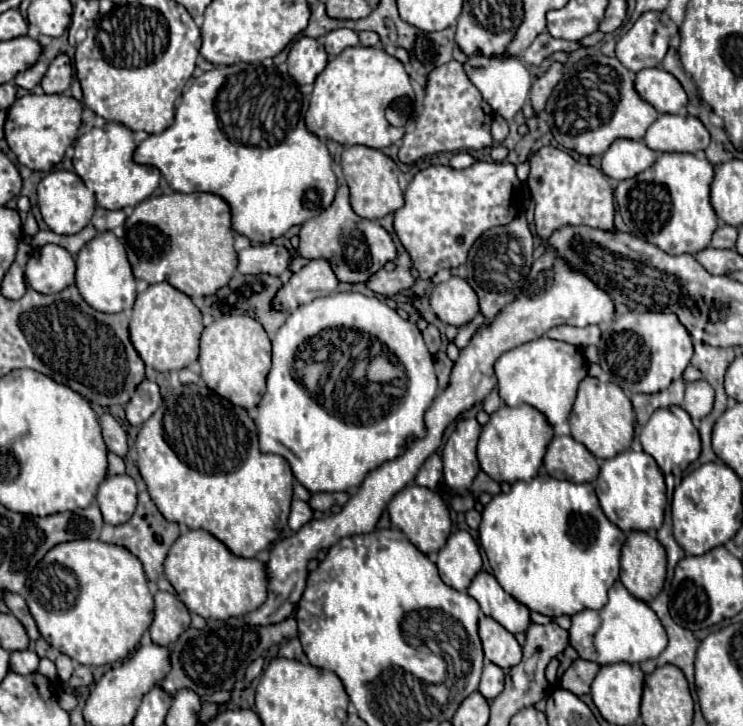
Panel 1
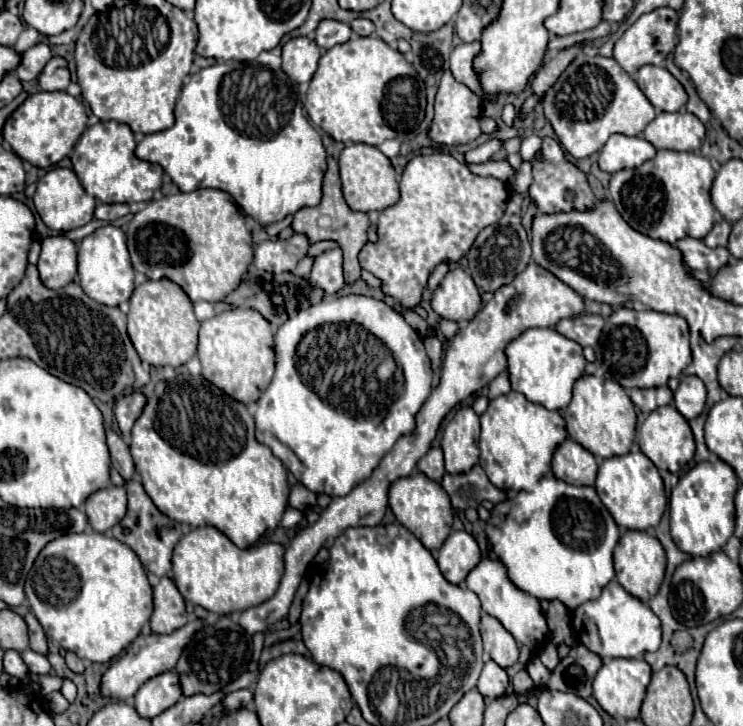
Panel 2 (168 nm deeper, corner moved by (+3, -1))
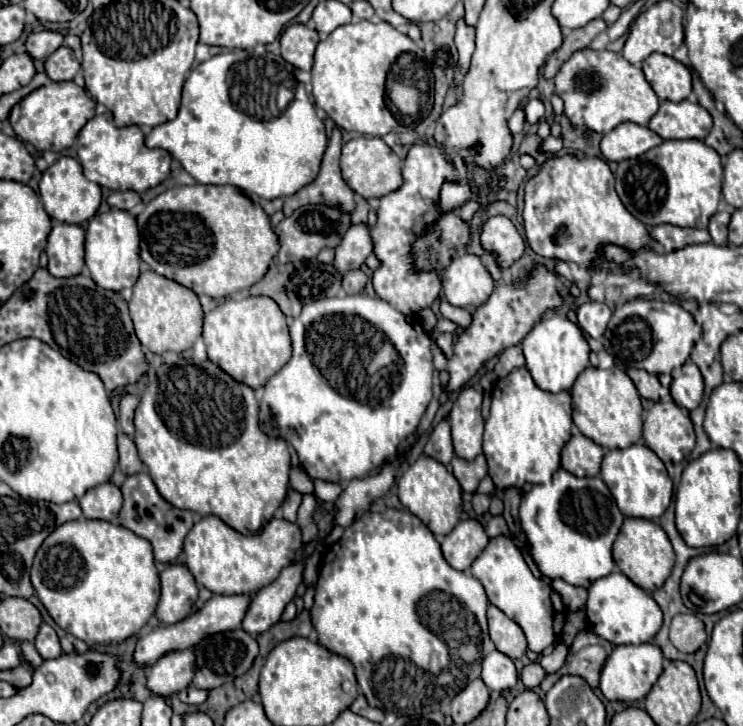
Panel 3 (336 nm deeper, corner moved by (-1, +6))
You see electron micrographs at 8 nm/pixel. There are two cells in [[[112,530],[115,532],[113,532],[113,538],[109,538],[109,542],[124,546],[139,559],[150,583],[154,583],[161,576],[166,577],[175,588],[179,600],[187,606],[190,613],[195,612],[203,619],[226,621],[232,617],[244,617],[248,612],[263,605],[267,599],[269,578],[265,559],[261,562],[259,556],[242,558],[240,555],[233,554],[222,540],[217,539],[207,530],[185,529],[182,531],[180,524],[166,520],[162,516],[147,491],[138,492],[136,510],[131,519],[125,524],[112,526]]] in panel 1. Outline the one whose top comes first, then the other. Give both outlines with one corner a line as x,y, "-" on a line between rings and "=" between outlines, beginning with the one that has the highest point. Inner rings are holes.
144,491
138,492
136,510
131,519
125,524
112,526
112,530
115,532
113,532
113,538
109,538
109,542
117,544
117,546
124,546
131,551
142,562
148,581
154,583
156,579
164,576
165,559
175,540
179,539
182,527
180,524
166,520
147,491
=
185,529
168,552
164,577
190,613
195,612
210,621
226,621
232,617
244,617
267,599
269,578
266,560
261,562
260,558
242,558
233,554
222,540
207,530

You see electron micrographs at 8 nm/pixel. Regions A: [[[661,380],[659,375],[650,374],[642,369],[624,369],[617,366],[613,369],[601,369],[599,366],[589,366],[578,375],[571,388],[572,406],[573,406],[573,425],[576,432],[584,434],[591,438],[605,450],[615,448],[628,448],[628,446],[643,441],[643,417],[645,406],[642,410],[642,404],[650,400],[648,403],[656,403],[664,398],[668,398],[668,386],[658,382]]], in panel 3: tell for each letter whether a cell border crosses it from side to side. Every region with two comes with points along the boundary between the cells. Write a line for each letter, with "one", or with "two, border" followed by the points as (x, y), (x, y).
A: two, border (625, 369), (639, 396), (644, 400)

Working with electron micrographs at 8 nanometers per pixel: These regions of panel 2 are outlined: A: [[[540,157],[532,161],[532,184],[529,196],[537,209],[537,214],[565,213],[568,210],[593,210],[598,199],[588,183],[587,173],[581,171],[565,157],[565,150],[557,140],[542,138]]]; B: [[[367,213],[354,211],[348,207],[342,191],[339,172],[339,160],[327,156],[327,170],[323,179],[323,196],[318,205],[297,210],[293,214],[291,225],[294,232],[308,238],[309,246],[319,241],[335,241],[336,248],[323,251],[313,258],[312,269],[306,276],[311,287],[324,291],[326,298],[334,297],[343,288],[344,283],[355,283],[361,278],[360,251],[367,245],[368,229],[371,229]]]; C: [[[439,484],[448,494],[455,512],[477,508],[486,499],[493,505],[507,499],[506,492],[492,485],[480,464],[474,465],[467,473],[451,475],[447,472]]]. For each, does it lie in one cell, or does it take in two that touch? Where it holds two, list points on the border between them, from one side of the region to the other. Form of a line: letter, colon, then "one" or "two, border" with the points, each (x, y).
A: one
B: two, border (337, 246), (342, 255), (342, 279), (344, 282)
C: one

